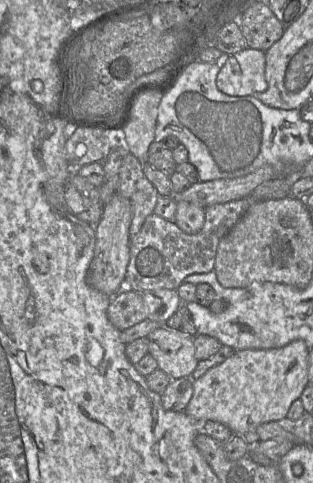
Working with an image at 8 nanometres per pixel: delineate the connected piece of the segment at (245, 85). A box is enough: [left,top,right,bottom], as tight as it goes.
[216,48,267,96]

